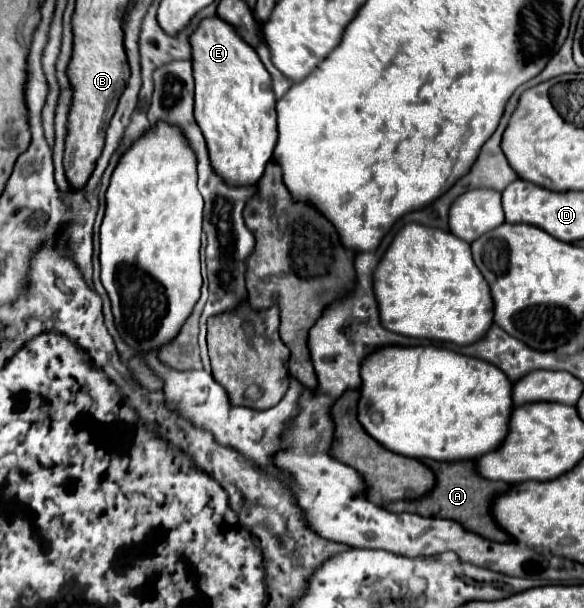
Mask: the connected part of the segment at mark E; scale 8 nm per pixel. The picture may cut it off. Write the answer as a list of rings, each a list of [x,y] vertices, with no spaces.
[[[206,18],[190,36],[196,80],[194,116],[206,138],[210,164],[230,186],[254,186],[272,158],[278,132],[272,80],[256,50],[248,46],[230,24]]]

